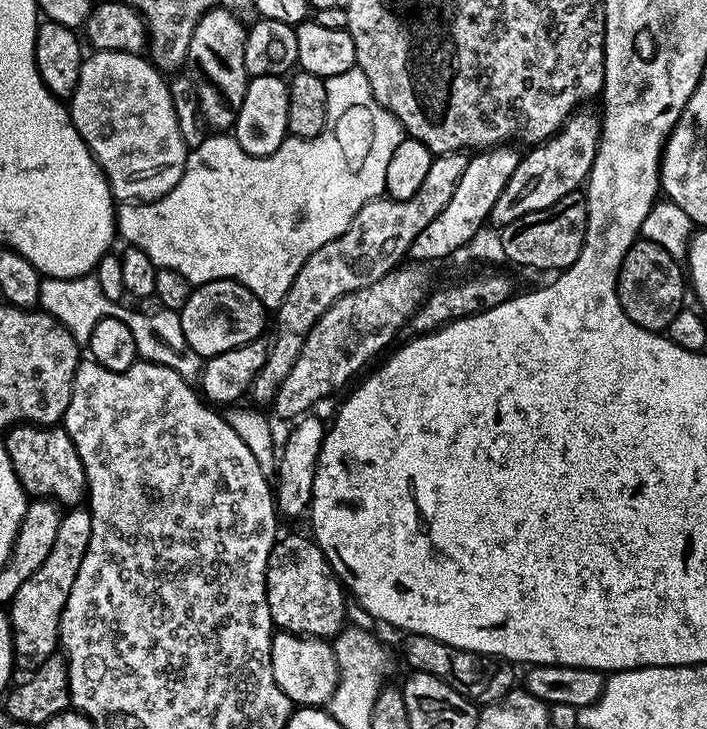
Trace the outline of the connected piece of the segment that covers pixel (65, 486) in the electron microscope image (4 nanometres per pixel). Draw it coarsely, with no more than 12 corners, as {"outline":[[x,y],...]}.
{"outline":[[63,426],[7,429],[29,497],[85,499],[84,467]]}

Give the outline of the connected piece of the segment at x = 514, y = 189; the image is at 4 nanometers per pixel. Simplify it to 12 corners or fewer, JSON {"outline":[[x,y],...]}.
{"outline":[[573,112],[510,174],[503,226],[587,181],[601,117]]}

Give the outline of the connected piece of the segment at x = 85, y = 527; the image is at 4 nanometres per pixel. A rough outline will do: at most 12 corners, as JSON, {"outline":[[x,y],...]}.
{"outline":[[84,506],[65,511],[46,562],[10,605],[19,667],[57,651],[62,610],[90,542]]}

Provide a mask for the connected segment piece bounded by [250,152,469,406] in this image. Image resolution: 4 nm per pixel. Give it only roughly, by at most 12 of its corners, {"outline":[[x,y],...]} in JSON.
{"outline":[[436,156],[413,197],[366,202],[275,309],[252,379],[271,405],[314,322],[397,268],[469,157]]}

